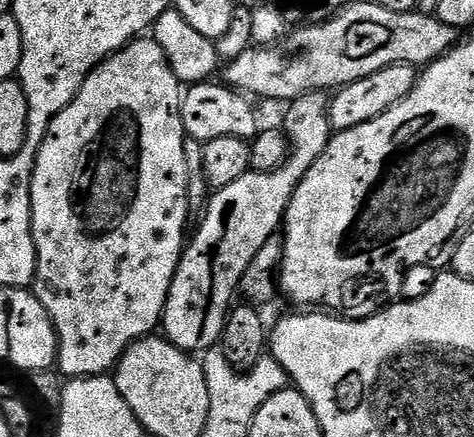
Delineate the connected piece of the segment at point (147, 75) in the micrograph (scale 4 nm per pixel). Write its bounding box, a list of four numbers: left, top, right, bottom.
[31,36,191,379]

